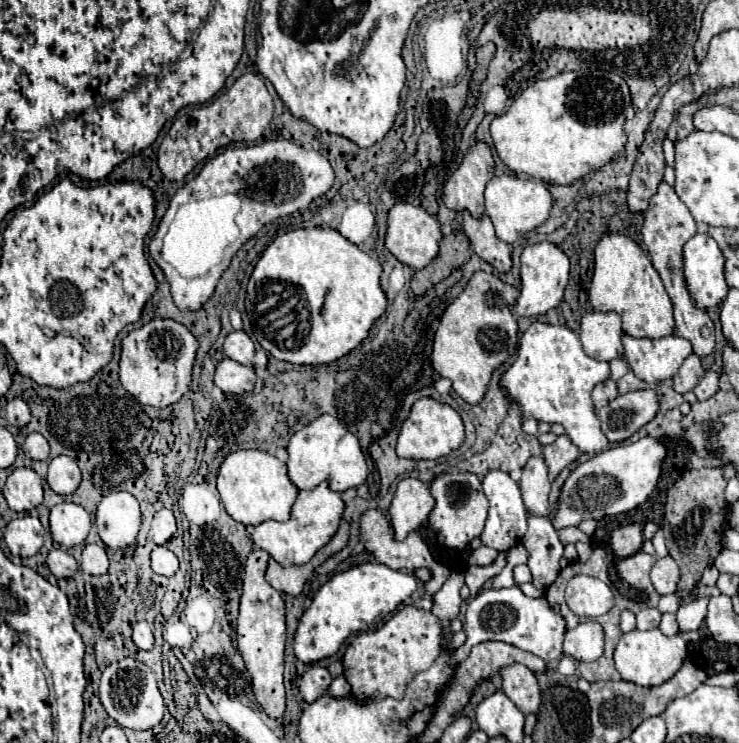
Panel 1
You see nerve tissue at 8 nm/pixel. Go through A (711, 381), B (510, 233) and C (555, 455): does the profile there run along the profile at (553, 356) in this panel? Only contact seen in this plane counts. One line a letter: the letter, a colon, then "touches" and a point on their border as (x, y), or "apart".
A: apart
B: apart
C: touches (573, 443)

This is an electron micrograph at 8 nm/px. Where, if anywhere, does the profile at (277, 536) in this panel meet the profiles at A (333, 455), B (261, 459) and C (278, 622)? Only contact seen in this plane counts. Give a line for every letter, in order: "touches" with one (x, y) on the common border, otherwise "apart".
A: touches (319, 484)
B: touches (278, 520)
C: touches (263, 549)

